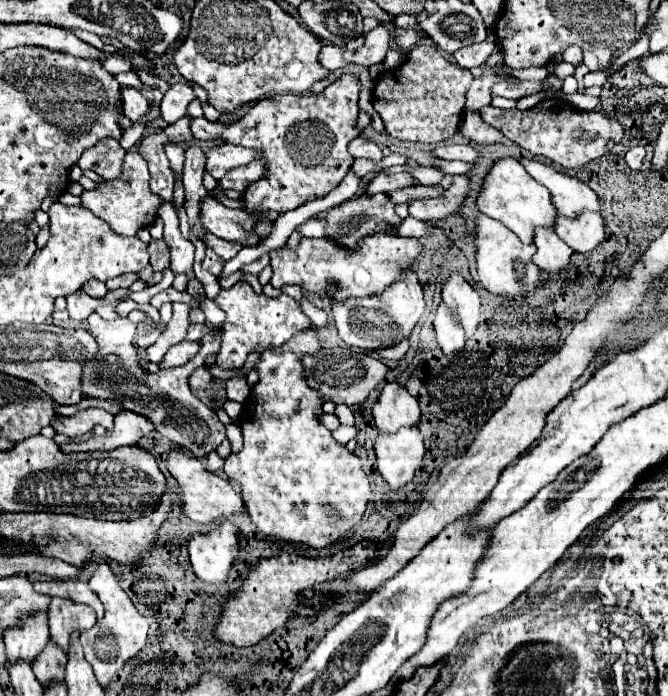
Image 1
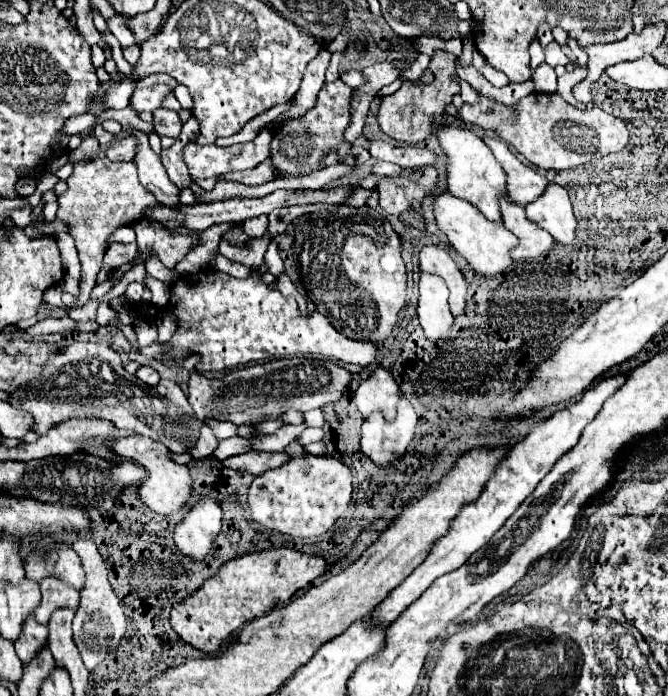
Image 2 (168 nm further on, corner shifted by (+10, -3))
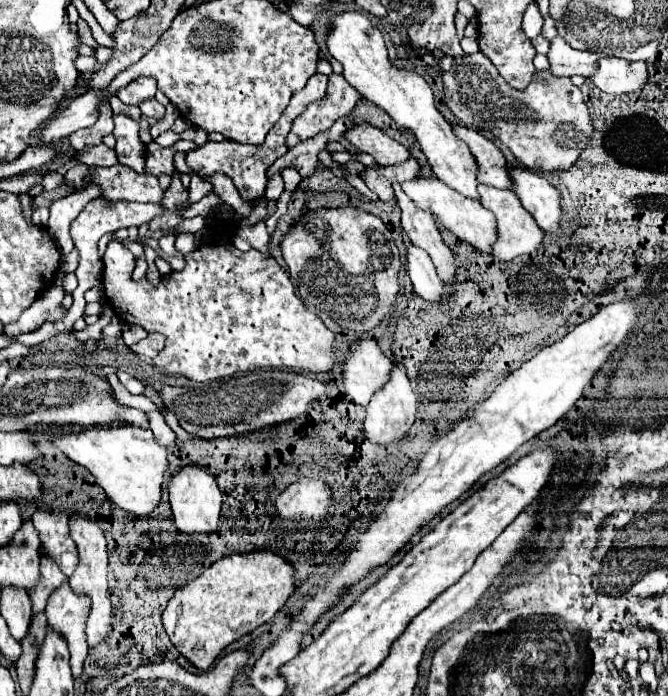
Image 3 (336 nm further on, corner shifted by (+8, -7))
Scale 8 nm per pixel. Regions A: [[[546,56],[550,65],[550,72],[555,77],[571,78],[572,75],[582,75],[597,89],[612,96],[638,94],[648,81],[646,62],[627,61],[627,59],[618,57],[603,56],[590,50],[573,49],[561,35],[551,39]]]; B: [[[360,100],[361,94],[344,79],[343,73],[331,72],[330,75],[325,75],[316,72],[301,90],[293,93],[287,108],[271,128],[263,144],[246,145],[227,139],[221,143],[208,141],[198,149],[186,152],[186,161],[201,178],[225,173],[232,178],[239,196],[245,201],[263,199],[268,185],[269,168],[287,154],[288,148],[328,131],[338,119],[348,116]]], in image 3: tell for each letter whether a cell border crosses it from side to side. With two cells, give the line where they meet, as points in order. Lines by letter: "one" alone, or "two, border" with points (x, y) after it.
A: two, border (604, 56), (596, 62), (594, 73), (587, 78)
B: two, border (328, 75), (325, 94), (318, 100), (311, 102), (292, 122), (286, 139), (288, 147)

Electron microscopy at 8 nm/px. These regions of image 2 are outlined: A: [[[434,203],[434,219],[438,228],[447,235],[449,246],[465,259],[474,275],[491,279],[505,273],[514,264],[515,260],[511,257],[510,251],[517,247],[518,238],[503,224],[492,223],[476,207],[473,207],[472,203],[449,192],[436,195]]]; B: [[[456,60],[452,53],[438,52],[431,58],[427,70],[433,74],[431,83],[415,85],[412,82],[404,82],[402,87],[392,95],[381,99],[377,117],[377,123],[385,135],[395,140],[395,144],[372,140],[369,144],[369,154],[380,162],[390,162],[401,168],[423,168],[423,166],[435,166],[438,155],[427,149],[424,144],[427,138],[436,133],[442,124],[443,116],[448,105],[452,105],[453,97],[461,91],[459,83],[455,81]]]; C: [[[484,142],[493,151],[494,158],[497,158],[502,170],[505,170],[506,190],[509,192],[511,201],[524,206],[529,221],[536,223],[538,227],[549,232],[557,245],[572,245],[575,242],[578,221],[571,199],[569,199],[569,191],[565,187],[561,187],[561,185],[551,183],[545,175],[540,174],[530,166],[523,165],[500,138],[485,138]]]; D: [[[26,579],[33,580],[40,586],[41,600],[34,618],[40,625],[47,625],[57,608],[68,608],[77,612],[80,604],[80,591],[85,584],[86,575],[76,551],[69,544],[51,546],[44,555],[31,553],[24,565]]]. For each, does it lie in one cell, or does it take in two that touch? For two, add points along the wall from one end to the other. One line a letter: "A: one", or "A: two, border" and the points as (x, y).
A: one
B: two, border (395, 143), (409, 143), (422, 145)
C: two, border (550, 182), (535, 199), (524, 206)
D: two, border (38, 583), (48, 575), (54, 575), (70, 584), (79, 592)

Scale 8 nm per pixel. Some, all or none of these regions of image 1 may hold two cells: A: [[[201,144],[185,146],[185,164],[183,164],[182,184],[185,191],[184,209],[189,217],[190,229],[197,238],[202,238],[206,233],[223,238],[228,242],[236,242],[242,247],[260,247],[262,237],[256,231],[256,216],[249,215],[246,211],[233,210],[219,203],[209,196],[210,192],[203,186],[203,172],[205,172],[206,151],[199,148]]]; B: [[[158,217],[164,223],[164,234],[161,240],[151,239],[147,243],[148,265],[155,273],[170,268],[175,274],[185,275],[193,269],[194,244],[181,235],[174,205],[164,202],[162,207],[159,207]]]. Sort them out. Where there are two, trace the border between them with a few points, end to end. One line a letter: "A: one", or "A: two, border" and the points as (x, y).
A: two, border (208, 195), (203, 196), (199, 200), (198, 209), (199, 222), (206, 232)
B: two, border (163, 237), (169, 248), (170, 267)

